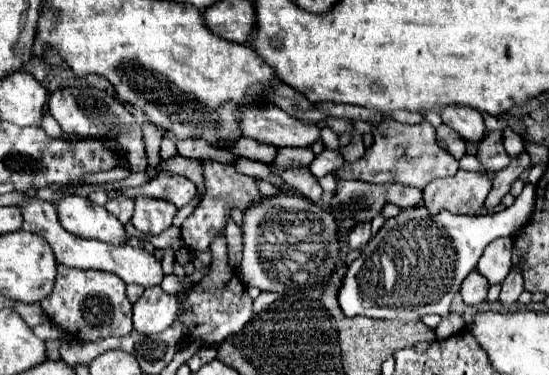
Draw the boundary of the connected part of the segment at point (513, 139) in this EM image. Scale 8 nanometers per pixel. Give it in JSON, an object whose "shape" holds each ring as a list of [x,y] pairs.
{"shape":[[[506,128],[506,138],[504,138],[504,148],[506,148],[506,154],[510,156],[510,158],[516,158],[516,156],[520,156],[522,152],[524,152],[524,138],[522,136],[518,136],[518,134],[514,134],[510,128]]]}

